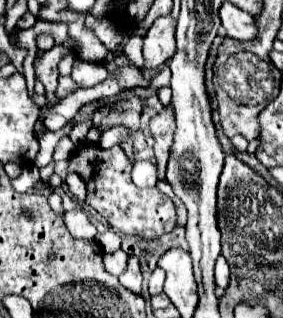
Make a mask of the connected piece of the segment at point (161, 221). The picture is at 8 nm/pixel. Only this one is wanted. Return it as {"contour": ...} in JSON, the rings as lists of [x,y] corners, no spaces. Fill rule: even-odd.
{"contour":[[[95,145],[81,147],[69,159],[69,173],[77,173],[87,183],[85,203],[93,207],[99,215],[103,215],[109,221],[109,225],[119,233],[155,239],[175,229],[173,201],[157,187],[139,189],[131,181],[131,161],[119,145],[111,149],[99,149]]]}

